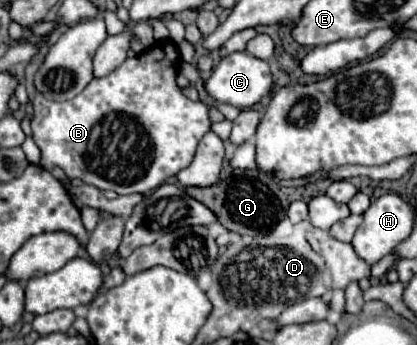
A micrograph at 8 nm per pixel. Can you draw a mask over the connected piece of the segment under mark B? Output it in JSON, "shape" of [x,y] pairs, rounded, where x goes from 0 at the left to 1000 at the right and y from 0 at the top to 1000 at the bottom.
{"shape":[[[374,119],[350,154],[302,171],[278,206],[245,229],[221,229],[206,258],[173,293],[110,293],[96,270],[77,287],[77,403],[101,438],[96,478],[106,490],[144,484],[168,519],[187,513],[235,548],[269,548],[283,565],[355,559],[388,536],[403,513],[451,484],[480,403],[504,380],[499,316],[489,299],[456,293],[432,270],[422,217],[432,154],[417,119]]]}

